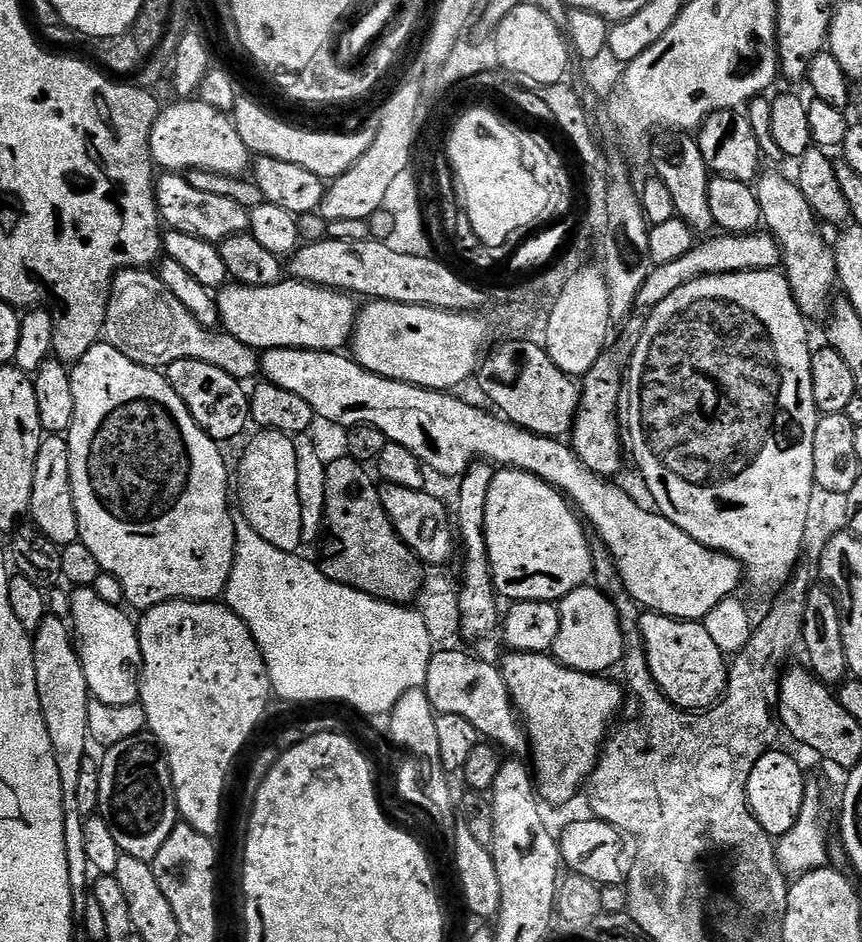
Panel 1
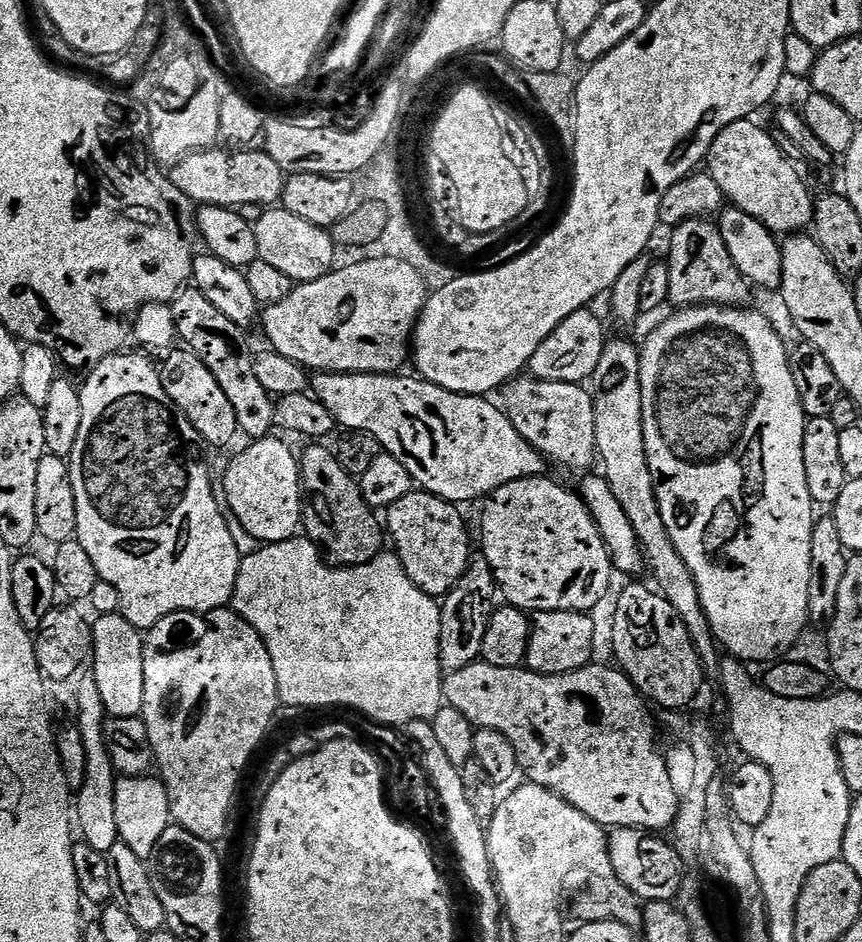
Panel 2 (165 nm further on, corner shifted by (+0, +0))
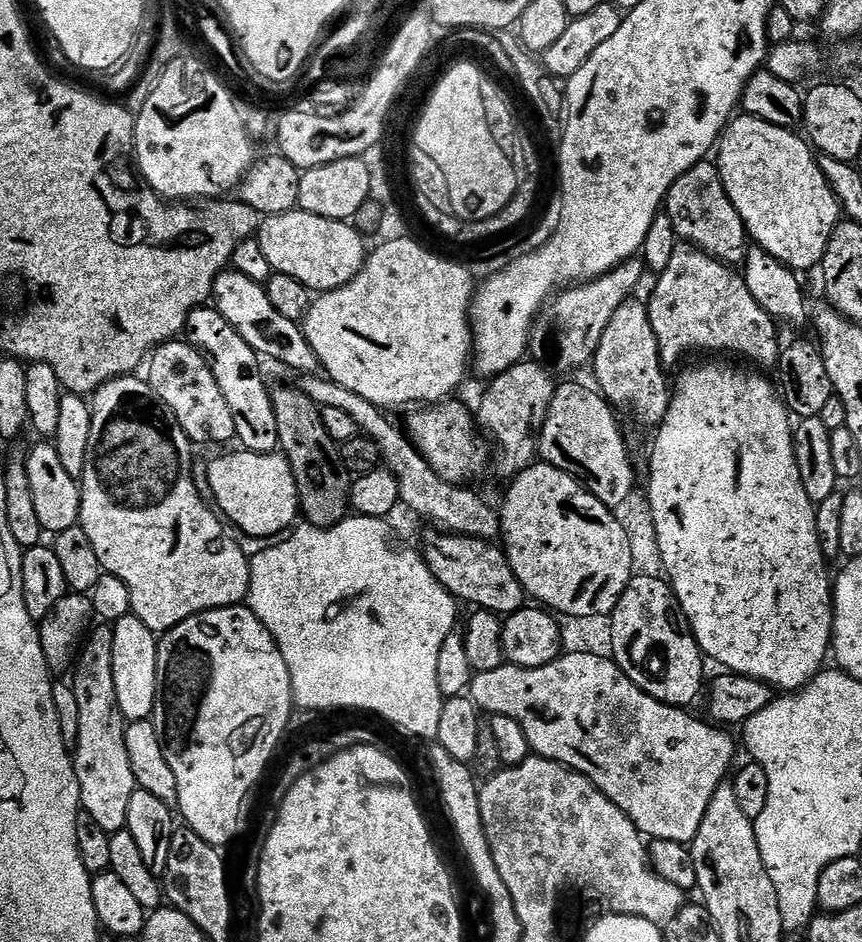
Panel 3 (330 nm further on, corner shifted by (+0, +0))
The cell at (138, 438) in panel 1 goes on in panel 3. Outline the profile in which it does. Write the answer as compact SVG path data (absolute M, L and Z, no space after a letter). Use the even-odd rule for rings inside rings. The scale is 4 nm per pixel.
M135 375L121 376L119 380L112 380L110 383L104 384L91 397L92 421L90 422L89 446L86 450L84 473L78 479L80 486L79 526L86 532L86 537L90 540L90 546L97 555L101 569L105 573L113 575L114 578L121 579L129 588L131 615L138 617L150 631L163 634L181 624L186 618L197 616L199 612L243 605L247 601L248 587L250 586L250 570L248 569L250 560L247 555L244 557L243 550L224 533L225 525L222 523L221 517L209 507L206 500L206 505L204 505L204 500L200 497L200 492L196 489L191 474L180 465L180 452L176 449L176 444L172 441L167 426L164 425L165 417L163 415L160 417L156 413L157 405L148 397L150 389L147 383L143 379L136 379Z

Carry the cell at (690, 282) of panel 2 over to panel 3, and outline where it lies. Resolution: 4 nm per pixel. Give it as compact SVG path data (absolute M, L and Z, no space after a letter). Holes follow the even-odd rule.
M677 246L670 258L666 270L658 276L656 289L652 297L646 300L648 321L654 332L654 338L660 347L660 363L671 370L687 352L708 352L704 354L728 354L745 356L753 365L775 365L780 358L782 344L776 341L777 321L767 312L762 311L758 302L754 302L754 294L746 286L743 275L729 265L705 256L703 252L691 246Z

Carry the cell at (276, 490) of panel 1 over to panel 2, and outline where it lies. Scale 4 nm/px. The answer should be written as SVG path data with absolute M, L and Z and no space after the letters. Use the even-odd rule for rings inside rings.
M269 434L264 439L253 439L249 448L242 449L224 472L222 500L231 519L260 540L256 542L261 545L293 539L302 528L300 461L295 451L292 453L274 437Z

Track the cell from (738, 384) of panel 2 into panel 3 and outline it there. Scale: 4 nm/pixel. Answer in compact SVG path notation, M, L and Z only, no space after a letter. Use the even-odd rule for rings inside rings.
M708 358L705 364L696 364L693 368L688 368L680 377L677 378L676 384L674 380L674 387L670 392L670 399L668 401L668 409L664 414L664 421L655 429L656 441L652 444L652 457L648 460L648 508L652 511L652 528L656 531L656 548L660 551L660 560L664 563L663 575L666 577L667 583L670 585L670 591L674 597L675 603L678 605L678 612L688 619L686 623L687 631L690 633L693 640L696 641L697 647L700 648L701 653L709 661L717 660L721 664L721 669L727 670L729 673L737 676L749 676L754 680L761 680L763 684L767 684L773 690L779 690L784 694L791 694L804 687L805 684L810 683L816 677L816 673L821 671L824 659L829 659L830 645L832 642L832 589L834 587L833 581L828 580L828 576L824 573L824 563L826 557L823 550L820 548L820 539L818 538L818 530L816 529L816 509L811 500L808 499L802 482L800 481L800 471L796 465L796 455L794 454L794 446L792 445L792 434L794 431L793 421L790 419L790 413L784 406L784 401L780 399L777 389L768 380L763 380L756 371L751 367L739 368L736 364L727 364L727 359L724 358Z

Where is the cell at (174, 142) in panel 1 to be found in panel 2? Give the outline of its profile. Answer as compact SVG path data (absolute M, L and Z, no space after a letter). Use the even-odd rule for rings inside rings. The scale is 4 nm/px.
M199 150L184 156L171 165L170 178L182 194L186 194L193 205L213 204L231 210L243 209L246 204L272 206L284 195L284 169L263 150L232 152Z

